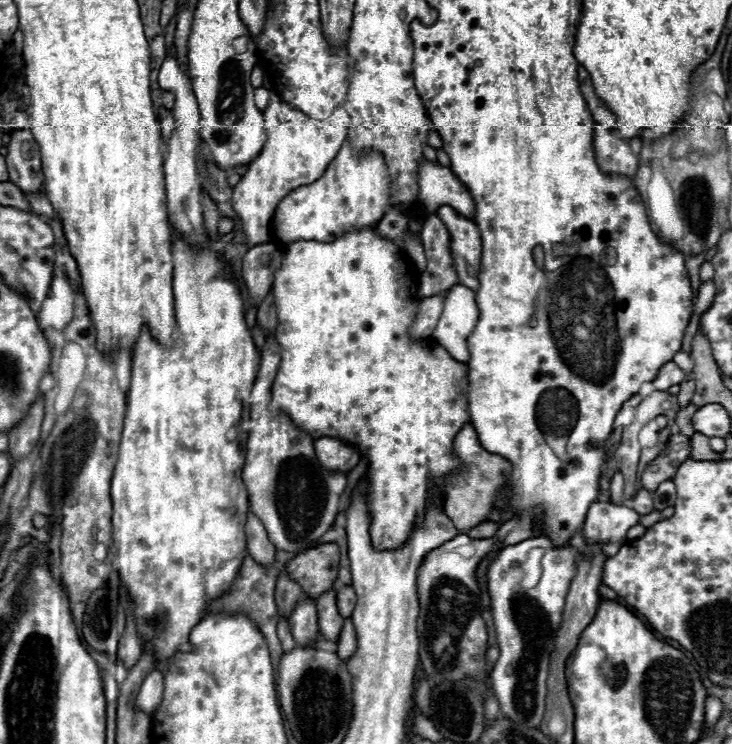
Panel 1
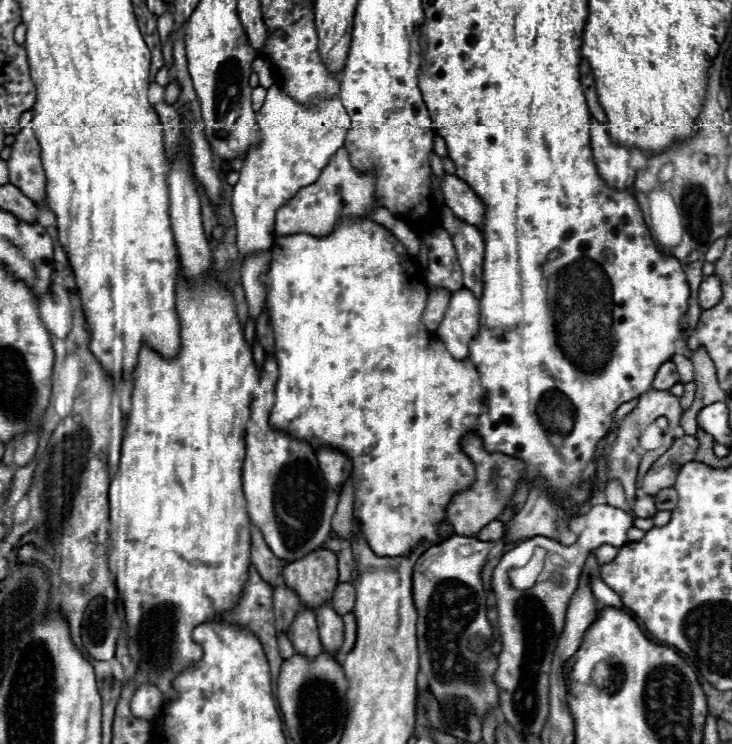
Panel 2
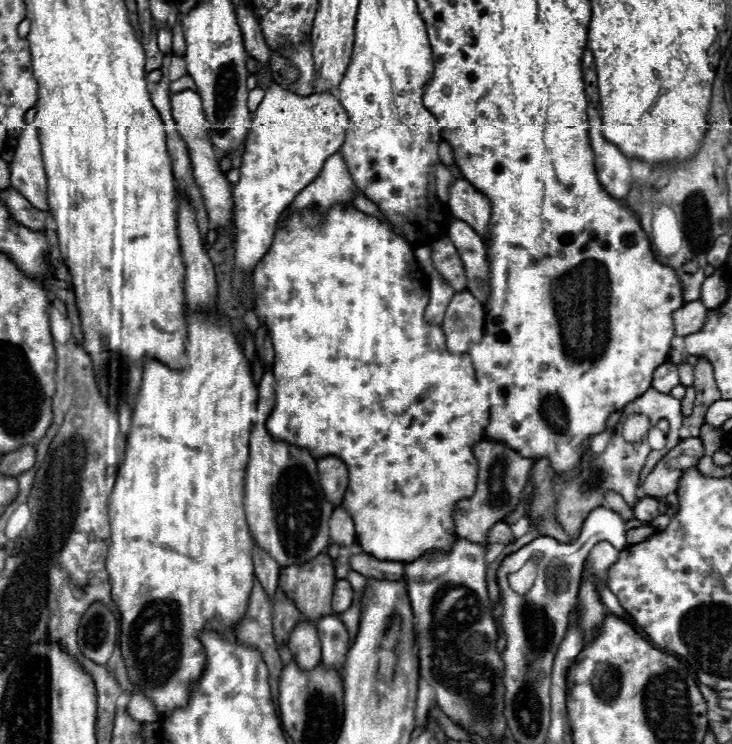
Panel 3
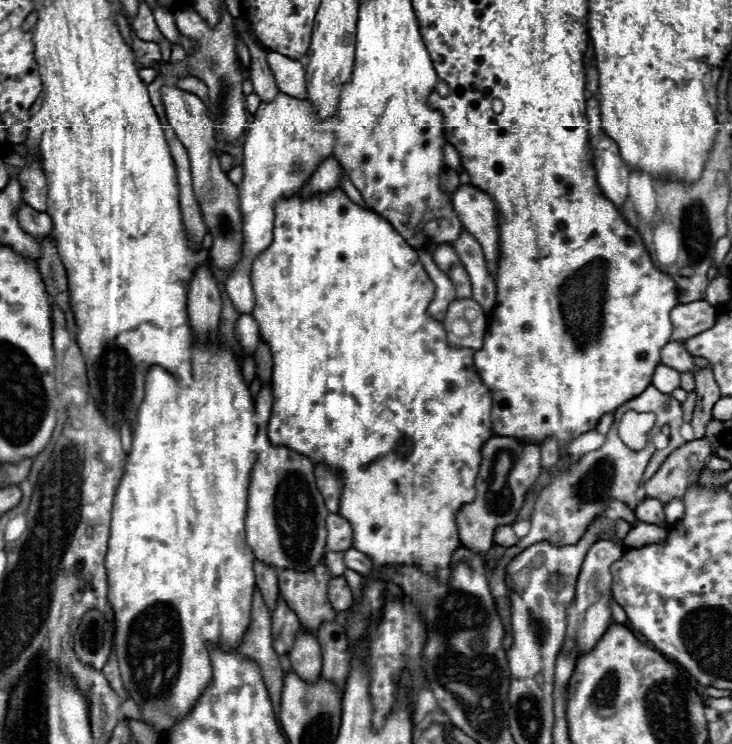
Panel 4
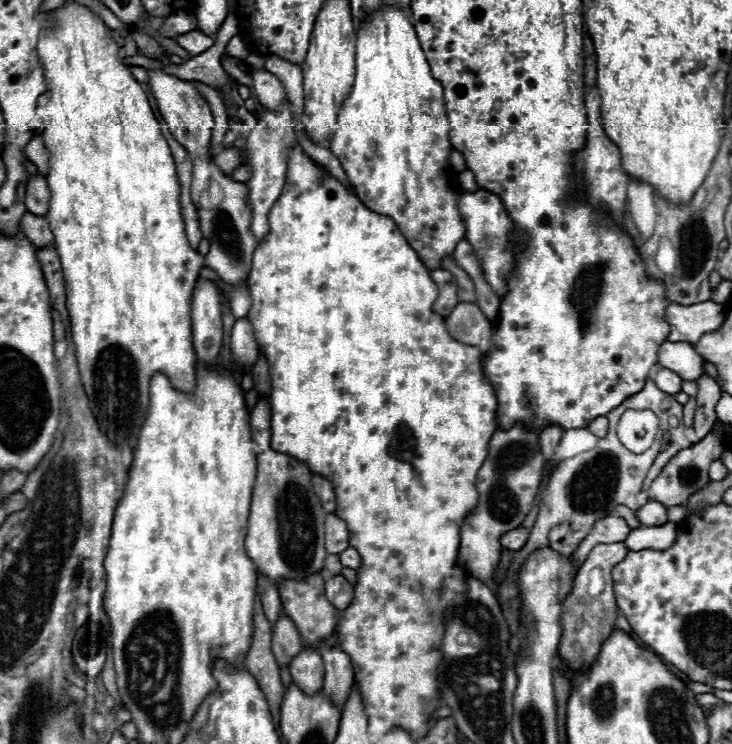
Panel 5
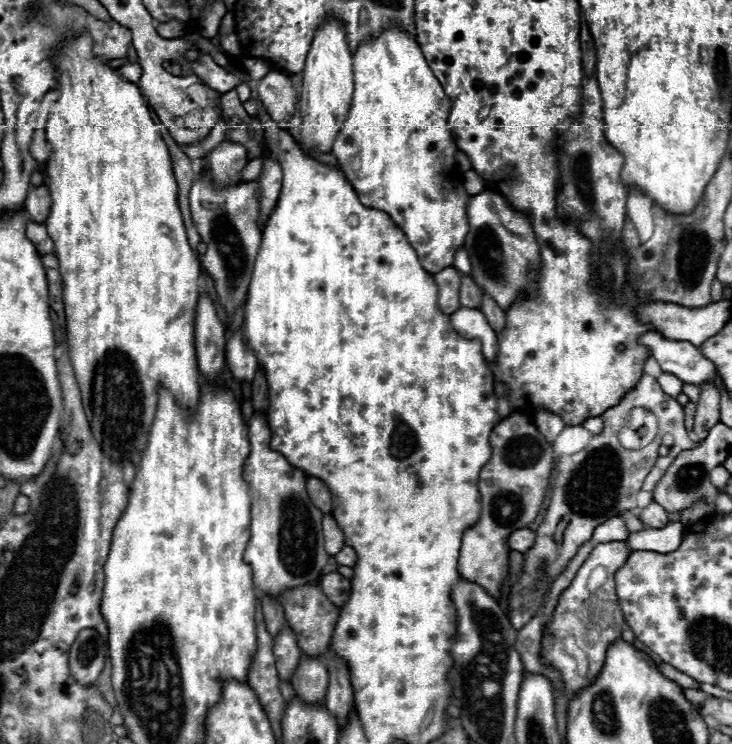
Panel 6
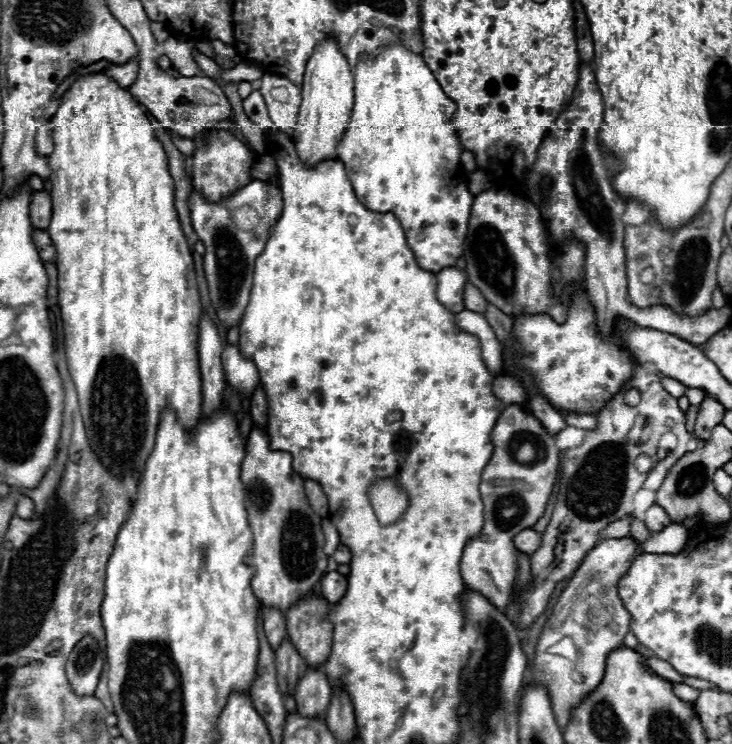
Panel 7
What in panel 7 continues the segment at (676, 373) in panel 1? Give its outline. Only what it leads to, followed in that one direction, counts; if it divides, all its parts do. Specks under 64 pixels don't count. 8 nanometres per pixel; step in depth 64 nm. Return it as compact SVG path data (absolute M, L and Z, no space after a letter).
M662 378L662 384L664 384L664 388L674 396L674 398L680 398L680 396L684 396L686 394L686 386L684 384L680 384L680 382L676 382L674 378Z

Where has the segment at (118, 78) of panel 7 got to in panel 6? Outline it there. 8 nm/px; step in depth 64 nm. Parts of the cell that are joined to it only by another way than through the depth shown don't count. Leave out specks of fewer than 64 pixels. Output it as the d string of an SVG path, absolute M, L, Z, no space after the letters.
M131 46L128 51L128 62L118 68L118 74L120 74L124 80L128 80L128 82L138 82L138 80L140 80L142 68L140 68L140 64L138 64L136 58L136 51L134 47Z

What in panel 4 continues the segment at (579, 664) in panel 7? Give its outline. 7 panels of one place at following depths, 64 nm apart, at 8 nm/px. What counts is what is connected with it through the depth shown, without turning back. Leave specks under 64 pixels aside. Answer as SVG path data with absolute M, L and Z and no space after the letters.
M600 540L596 542L582 564L580 576L578 576L578 584L576 584L576 596L570 602L570 606L566 608L566 640L564 640L564 650L574 650L580 648L576 652L576 658L590 652L596 642L606 634L610 622L612 622L612 610L610 610L610 600L612 600L612 574L610 574L610 566L614 562L618 562L624 554L624 546L616 544L616 542L608 542L608 540Z

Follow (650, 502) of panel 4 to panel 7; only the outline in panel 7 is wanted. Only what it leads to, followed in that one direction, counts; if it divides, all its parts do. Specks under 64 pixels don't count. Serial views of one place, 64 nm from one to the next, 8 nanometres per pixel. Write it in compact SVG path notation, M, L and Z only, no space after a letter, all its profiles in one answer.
M654 504L650 510L646 510L646 514L644 514L644 524L646 524L652 532L660 532L660 530L664 530L668 524L672 524L672 520L668 518L668 514L666 514L664 508L660 508L658 504Z

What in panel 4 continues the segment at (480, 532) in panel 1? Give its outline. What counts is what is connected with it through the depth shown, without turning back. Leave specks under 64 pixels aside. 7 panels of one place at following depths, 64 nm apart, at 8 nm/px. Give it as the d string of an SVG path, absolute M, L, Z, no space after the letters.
M502 526L500 530L496 530L496 538L494 538L496 544L508 548L508 546L516 546L520 542L520 538L514 534L514 530L510 526Z

